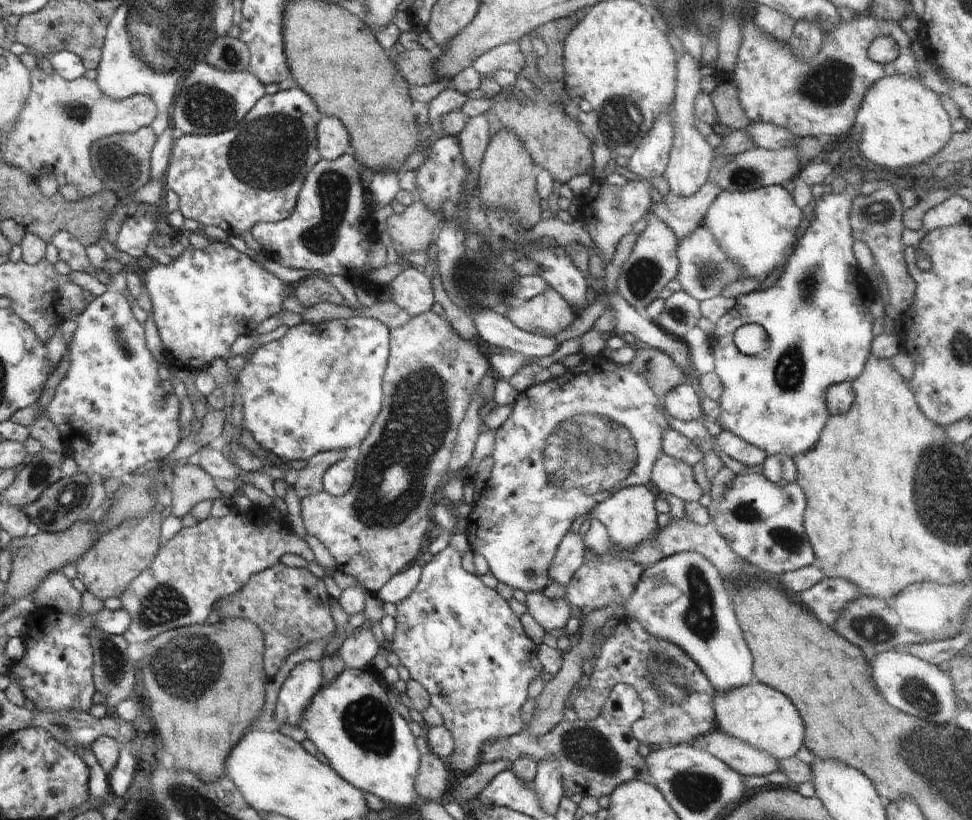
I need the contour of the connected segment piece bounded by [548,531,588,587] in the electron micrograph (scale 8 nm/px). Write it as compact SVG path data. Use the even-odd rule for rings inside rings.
M570 531L557 547L555 556L549 566L549 578L560 587L566 587L574 572L578 570L588 557L587 554L588 550L583 544L583 538L578 532L572 533Z

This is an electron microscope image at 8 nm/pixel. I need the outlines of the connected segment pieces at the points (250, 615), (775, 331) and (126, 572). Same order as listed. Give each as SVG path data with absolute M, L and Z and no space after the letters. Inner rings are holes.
M277 563L254 574L231 602L221 606L222 618L244 618L256 624L264 634L263 665L268 681L272 681L280 666L292 652L311 642L326 640L336 629L330 616L330 599L322 579L306 567L288 567Z
M853 167L846 172L844 180L846 188L843 192L824 194L816 202L816 216L804 236L797 240L793 254L776 284L767 290L740 295L734 308L718 320L714 332L706 341L712 346L714 372L723 387L718 400L718 425L723 431L734 433L748 444L763 449L767 456L787 454L794 458L811 450L831 416L826 407L828 388L836 383L856 381L862 375L870 356L874 318L869 308L877 294L872 280L860 271L854 257L849 220L853 201L862 184L862 176ZM749 323L758 324L764 330L768 342L768 348L758 352L756 357L743 354L733 342L735 331Z
M157 504L148 517L129 519L122 525L116 526L116 529L103 533L75 563L77 578L84 583L90 595L100 601L107 598L120 599L135 579L152 565L160 548L162 510L164 507Z

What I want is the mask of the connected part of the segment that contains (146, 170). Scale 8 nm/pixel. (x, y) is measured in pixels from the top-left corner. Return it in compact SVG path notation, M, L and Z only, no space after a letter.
M144 127L136 133L111 135L94 143L91 150L93 167L105 189L114 192L118 198L128 197L143 189L152 180L151 154L156 140L157 136L154 136L151 128Z

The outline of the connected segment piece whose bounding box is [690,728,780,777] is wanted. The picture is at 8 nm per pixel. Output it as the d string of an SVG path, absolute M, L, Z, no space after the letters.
M714 728L705 736L697 737L690 745L710 755L715 755L744 777L766 777L780 771L780 764L776 758L752 747L748 742L725 734L719 728Z

